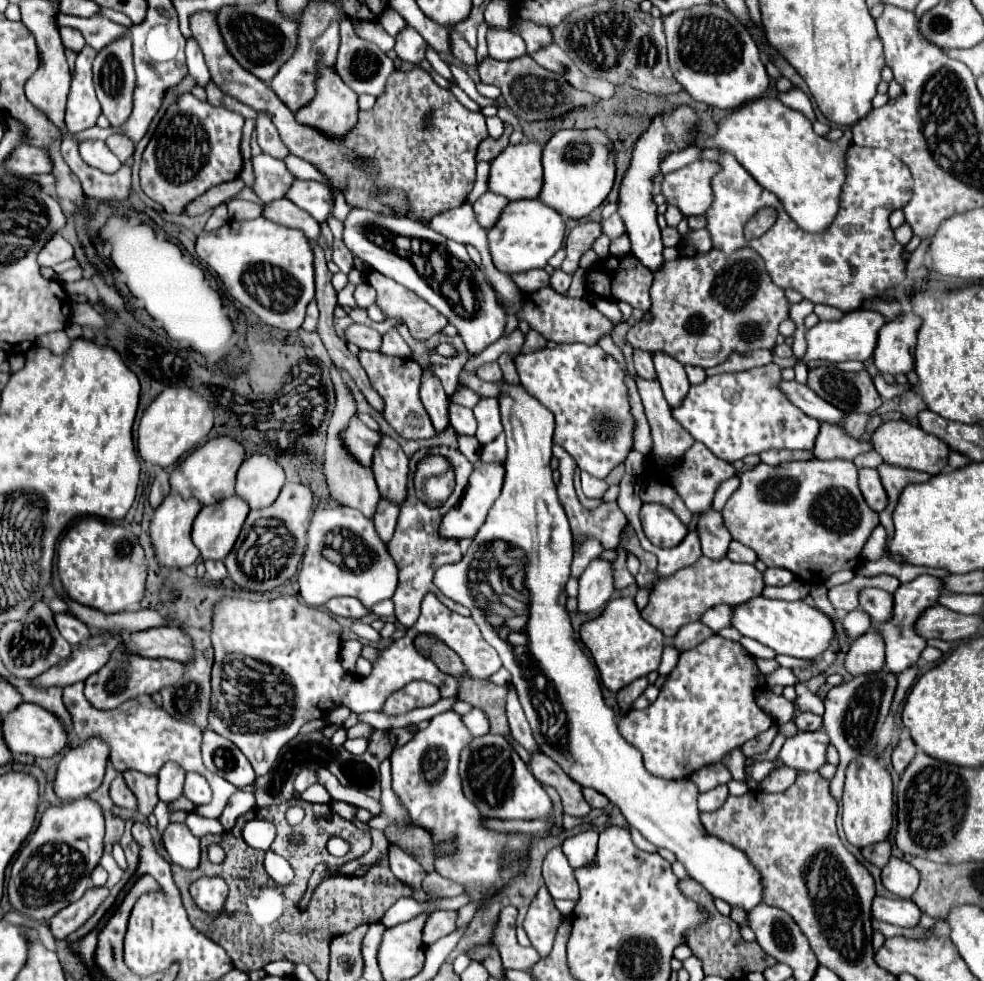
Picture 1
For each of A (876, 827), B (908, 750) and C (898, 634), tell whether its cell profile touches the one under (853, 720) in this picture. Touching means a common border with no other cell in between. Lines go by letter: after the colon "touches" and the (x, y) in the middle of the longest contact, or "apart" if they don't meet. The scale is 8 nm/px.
A: touches (858, 757)
B: apart
C: touches (889, 672)

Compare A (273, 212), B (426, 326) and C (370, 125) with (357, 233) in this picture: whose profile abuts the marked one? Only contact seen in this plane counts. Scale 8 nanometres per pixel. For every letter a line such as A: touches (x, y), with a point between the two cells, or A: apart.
A: apart
B: touches (414, 292)
C: touches (371, 209)

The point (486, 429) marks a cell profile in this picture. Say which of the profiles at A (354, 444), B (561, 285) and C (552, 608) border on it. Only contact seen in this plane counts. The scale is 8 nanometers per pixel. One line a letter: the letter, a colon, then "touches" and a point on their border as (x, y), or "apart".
A: apart
B: apart
C: touches (500, 414)

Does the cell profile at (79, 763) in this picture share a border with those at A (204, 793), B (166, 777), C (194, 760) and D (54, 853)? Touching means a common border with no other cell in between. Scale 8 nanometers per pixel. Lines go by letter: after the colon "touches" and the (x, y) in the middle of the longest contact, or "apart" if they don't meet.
A: apart
B: apart
C: touches (103, 741)
D: touches (75, 799)

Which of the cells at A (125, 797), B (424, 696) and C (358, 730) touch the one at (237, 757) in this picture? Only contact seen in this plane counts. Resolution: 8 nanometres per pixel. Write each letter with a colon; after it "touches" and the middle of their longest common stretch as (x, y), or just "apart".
A: apart
B: touches (237, 747)
C: apart

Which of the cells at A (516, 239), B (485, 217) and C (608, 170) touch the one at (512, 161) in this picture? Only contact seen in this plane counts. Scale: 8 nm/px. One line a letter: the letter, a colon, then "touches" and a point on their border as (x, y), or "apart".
A: touches (524, 198)
B: touches (500, 195)
C: touches (542, 171)

